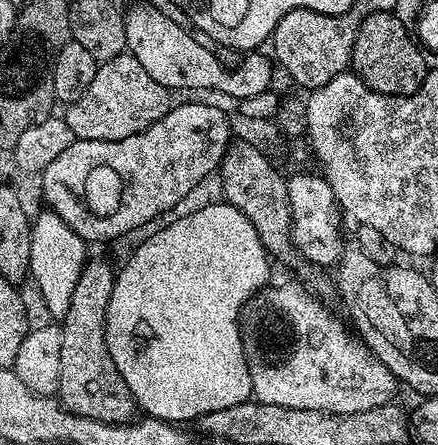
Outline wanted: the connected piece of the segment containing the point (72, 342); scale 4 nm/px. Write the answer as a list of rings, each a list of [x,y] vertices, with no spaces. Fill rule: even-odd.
[[[95,259],[85,264],[82,275],[78,277],[78,287],[74,287],[74,295],[70,295],[70,309],[66,311],[60,325],[62,375],[58,400],[75,417],[94,419],[107,425],[126,425],[137,416],[138,406],[104,338],[106,311],[115,282],[114,269],[106,262]]]

